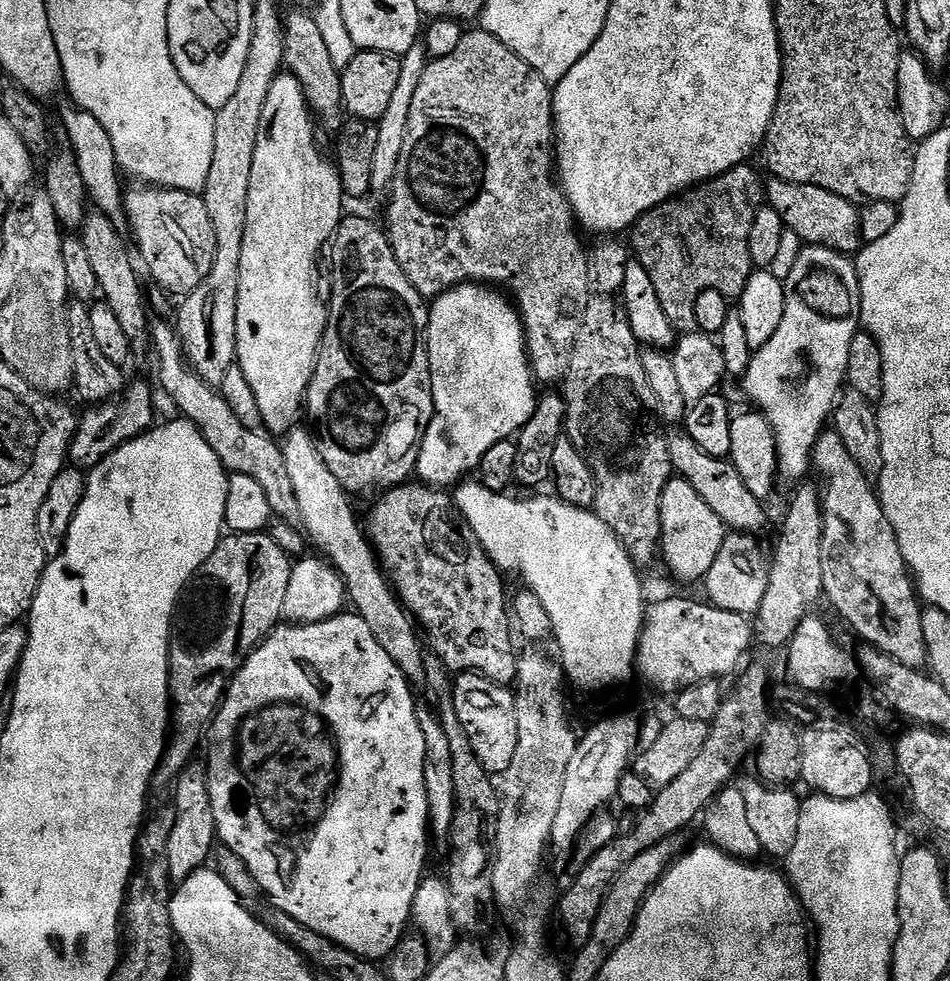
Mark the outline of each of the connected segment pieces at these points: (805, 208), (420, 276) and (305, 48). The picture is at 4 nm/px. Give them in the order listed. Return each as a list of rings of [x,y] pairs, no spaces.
[[[772,178],[766,184],[766,204],[780,215],[785,229],[793,232],[805,245],[829,248],[841,254],[855,254],[862,247],[861,209],[830,190]]]
[[[483,30],[465,31],[462,43],[446,58],[438,58],[428,62],[421,82],[414,93],[410,105],[409,121],[406,125],[405,141],[402,145],[401,157],[398,158],[397,172],[394,174],[391,187],[386,192],[388,198],[388,224],[386,235],[392,242],[392,249],[398,258],[398,266],[410,280],[410,286],[418,290],[425,298],[435,298],[443,292],[449,292],[457,284],[483,282],[488,286],[504,286],[507,280],[507,291],[520,313],[520,321],[524,323],[524,342],[528,345],[528,363],[532,366],[533,379],[541,385],[550,386],[559,383],[568,373],[572,351],[582,326],[582,318],[588,305],[588,255],[586,246],[580,241],[578,221],[572,215],[572,207],[554,175],[554,125],[552,122],[553,85],[547,84],[529,66],[525,60],[518,58],[514,50],[502,46],[498,38]]]
[[[311,11],[292,12],[284,16],[284,68],[294,78],[298,78],[315,119],[323,127],[325,124],[332,130],[339,129],[345,115],[341,71],[335,68],[325,41],[321,37],[321,31],[318,30],[318,22]]]

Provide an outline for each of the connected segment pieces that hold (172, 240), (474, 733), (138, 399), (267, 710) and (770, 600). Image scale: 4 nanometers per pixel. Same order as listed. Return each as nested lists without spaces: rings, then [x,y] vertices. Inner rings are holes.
[[[136,186],[132,193],[129,191],[125,195],[124,210],[130,232],[136,235],[135,251],[138,256],[140,251],[149,274],[156,279],[157,289],[183,298],[204,281],[206,274],[210,274],[216,243],[214,225],[210,223],[203,195],[177,188]]]
[[[461,672],[451,681],[452,705],[458,714],[458,722],[466,730],[466,738],[482,766],[489,774],[499,774],[510,766],[514,758],[514,750],[518,750],[518,718],[514,718],[514,702],[516,701],[511,687],[496,684],[492,680],[487,680],[485,676],[478,672]]]
[[[129,383],[125,387],[122,398],[113,398],[89,407],[85,416],[79,417],[76,433],[72,436],[72,444],[68,448],[68,460],[81,470],[97,468],[114,450],[118,450],[135,436],[153,427],[152,420],[152,388],[148,384]]]
[[[341,614],[341,615],[338,615],[338,616],[332,616],[332,617],[330,617],[330,618],[329,618],[329,619],[328,619],[328,620],[323,620],[323,621],[322,621],[322,622],[318,622],[318,623],[317,623],[317,624],[298,624],[298,623],[295,623],[295,622],[288,622],[288,623],[285,623],[285,624],[284,624],[284,625],[283,625],[283,626],[277,626],[277,627],[275,627],[275,628],[273,628],[273,629],[272,629],[272,631],[271,631],[271,632],[269,632],[269,633],[268,633],[268,635],[267,635],[267,636],[265,636],[265,637],[264,637],[264,639],[263,639],[263,640],[261,640],[261,641],[260,641],[260,643],[259,643],[259,644],[257,644],[257,645],[256,645],[256,647],[255,647],[255,648],[253,648],[253,650],[252,650],[252,652],[251,652],[251,654],[249,654],[249,655],[248,655],[248,656],[247,656],[247,657],[246,657],[246,658],[245,658],[245,659],[244,659],[244,662],[243,662],[243,664],[241,664],[241,665],[240,665],[240,668],[239,668],[239,670],[237,670],[237,671],[236,671],[236,673],[234,673],[234,678],[233,678],[233,679],[231,679],[231,680],[229,680],[229,681],[228,681],[228,687],[227,687],[227,689],[226,689],[226,691],[225,691],[225,693],[224,693],[224,696],[223,696],[223,699],[222,699],[222,700],[221,700],[221,702],[220,702],[220,707],[219,707],[219,708],[217,708],[217,709],[216,709],[216,717],[214,717],[214,718],[213,718],[213,719],[212,719],[212,723],[211,723],[211,724],[209,724],[209,725],[208,725],[208,731],[207,731],[207,733],[206,733],[206,748],[207,748],[207,744],[208,744],[208,760],[207,760],[207,759],[206,759],[206,771],[207,771],[207,773],[208,773],[208,789],[209,789],[209,790],[210,790],[210,802],[211,802],[211,803],[212,803],[212,805],[213,805],[213,806],[214,806],[214,822],[215,822],[215,823],[216,823],[216,834],[217,834],[217,837],[219,837],[219,839],[220,839],[220,840],[221,840],[221,841],[222,841],[222,844],[223,844],[223,847],[226,847],[226,848],[229,848],[229,850],[231,850],[231,852],[233,852],[233,853],[234,853],[234,854],[238,854],[238,858],[242,858],[242,862],[246,862],[246,866],[247,866],[247,867],[248,867],[248,869],[249,869],[249,870],[250,870],[250,874],[251,874],[251,875],[252,875],[252,877],[254,877],[254,879],[255,879],[255,880],[256,880],[256,886],[257,886],[257,889],[259,889],[259,891],[260,891],[260,892],[261,892],[261,893],[263,893],[263,895],[264,895],[264,892],[265,892],[265,894],[266,894],[266,895],[268,895],[268,896],[269,896],[269,898],[270,898],[270,899],[272,899],[272,900],[270,900],[270,901],[271,901],[271,903],[272,903],[272,904],[273,904],[273,905],[275,905],[275,907],[278,907],[278,908],[281,908],[281,910],[282,910],[282,911],[285,911],[285,912],[286,912],[286,914],[290,914],[290,916],[292,916],[292,918],[296,918],[296,919],[297,919],[297,921],[298,921],[298,922],[300,922],[300,923],[302,923],[302,924],[304,924],[304,926],[306,926],[306,927],[309,927],[309,928],[310,928],[310,929],[312,929],[312,930],[316,930],[316,931],[318,931],[318,932],[320,932],[320,934],[324,934],[324,935],[326,935],[326,936],[327,936],[327,937],[328,937],[328,938],[330,938],[330,939],[332,939],[332,940],[334,940],[334,941],[336,941],[336,942],[337,942],[337,943],[338,943],[338,944],[341,944],[341,946],[342,946],[342,947],[346,947],[346,948],[347,948],[347,950],[349,950],[349,951],[352,951],[352,952],[353,952],[353,953],[354,953],[354,954],[356,954],[356,955],[358,955],[358,956],[361,956],[361,957],[363,957],[363,958],[365,958],[365,960],[369,960],[369,961],[373,961],[373,962],[380,962],[380,961],[383,961],[383,960],[384,960],[384,959],[385,959],[385,958],[386,958],[386,957],[388,957],[388,956],[390,956],[390,955],[391,955],[391,952],[392,952],[392,951],[393,951],[393,949],[395,949],[395,948],[396,948],[396,945],[397,945],[397,944],[398,944],[398,943],[399,943],[399,942],[400,942],[400,940],[401,940],[401,938],[402,938],[402,935],[403,935],[403,934],[404,934],[404,933],[405,933],[405,930],[406,930],[406,929],[404,929],[404,926],[405,926],[405,925],[406,925],[406,924],[407,924],[407,926],[408,926],[408,925],[409,925],[409,922],[410,922],[410,921],[411,921],[411,920],[412,920],[412,907],[413,907],[413,906],[414,906],[414,898],[415,898],[415,894],[416,894],[416,893],[417,893],[417,892],[418,892],[418,888],[419,888],[419,886],[420,886],[420,882],[421,882],[421,880],[422,880],[422,879],[423,879],[423,878],[425,878],[425,876],[426,876],[426,871],[424,871],[424,863],[426,863],[426,862],[427,862],[427,860],[428,860],[428,840],[429,840],[429,841],[430,841],[430,831],[429,831],[429,822],[428,822],[428,810],[427,810],[427,798],[426,798],[426,788],[425,788],[425,786],[424,786],[424,782],[423,782],[423,760],[424,760],[424,759],[425,759],[425,758],[426,758],[426,743],[425,743],[425,741],[424,741],[424,738],[423,738],[423,737],[422,737],[422,736],[420,736],[420,734],[419,734],[419,724],[418,724],[418,720],[417,720],[417,718],[416,718],[416,707],[417,707],[417,705],[418,705],[418,702],[417,702],[417,699],[416,699],[416,700],[414,700],[414,699],[413,699],[413,698],[412,698],[412,694],[411,694],[411,692],[410,692],[410,691],[409,691],[409,690],[408,690],[408,688],[410,688],[410,681],[408,681],[408,680],[407,680],[407,679],[406,679],[406,678],[405,678],[405,676],[404,676],[404,675],[403,675],[403,674],[402,674],[402,670],[401,670],[401,669],[400,669],[400,667],[398,667],[398,666],[397,666],[397,664],[396,664],[396,663],[395,663],[395,662],[394,662],[394,658],[390,658],[390,654],[386,654],[386,650],[382,650],[382,646],[378,646],[378,638],[374,638],[374,634],[370,634],[370,626],[366,626],[366,622],[365,622],[365,621],[364,621],[364,619],[362,619],[362,617],[361,617],[361,616],[358,616],[358,615],[355,615],[355,614],[349,614],[349,616],[347,616],[347,614]]]
[[[804,482],[792,496],[780,533],[776,536],[776,549],[770,552],[769,585],[762,604],[754,615],[754,636],[764,648],[787,649],[804,618],[813,611],[816,599],[824,596],[822,576],[823,506],[821,489]]]

